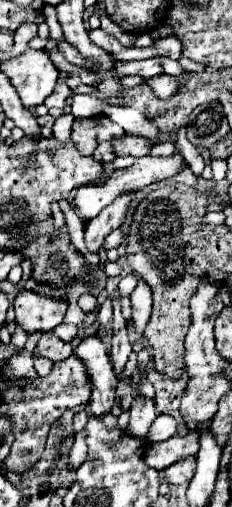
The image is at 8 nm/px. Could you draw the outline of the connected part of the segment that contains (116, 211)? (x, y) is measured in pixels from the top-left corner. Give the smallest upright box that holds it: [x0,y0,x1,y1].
[85,192,133,252]

